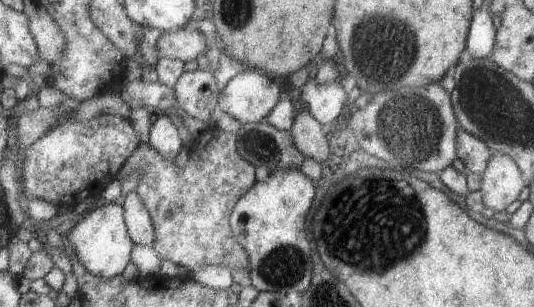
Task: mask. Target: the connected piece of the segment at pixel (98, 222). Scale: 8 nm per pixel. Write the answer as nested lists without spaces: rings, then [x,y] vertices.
[[[110,203],[80,219],[69,232],[70,242],[74,244],[78,258],[86,264],[96,276],[116,278],[124,274],[124,270],[133,262],[133,254],[137,243],[130,234],[129,222],[126,218],[126,207],[122,204]]]

